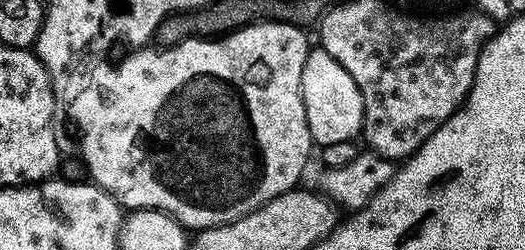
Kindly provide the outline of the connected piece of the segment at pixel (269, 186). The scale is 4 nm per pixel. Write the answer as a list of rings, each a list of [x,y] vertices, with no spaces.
[[[253,23],[250,27],[241,27],[238,31],[230,31],[220,37],[184,39],[173,47],[146,45],[130,50],[130,55],[119,60],[114,67],[95,68],[89,84],[74,97],[73,104],[69,107],[70,117],[81,130],[81,155],[89,170],[88,178],[112,195],[122,208],[163,211],[186,229],[222,227],[224,223],[233,223],[236,219],[251,214],[264,203],[279,198],[285,191],[294,190],[305,171],[309,150],[314,150],[315,147],[303,105],[303,65],[311,50],[305,35],[308,34],[302,28],[290,23]]]

